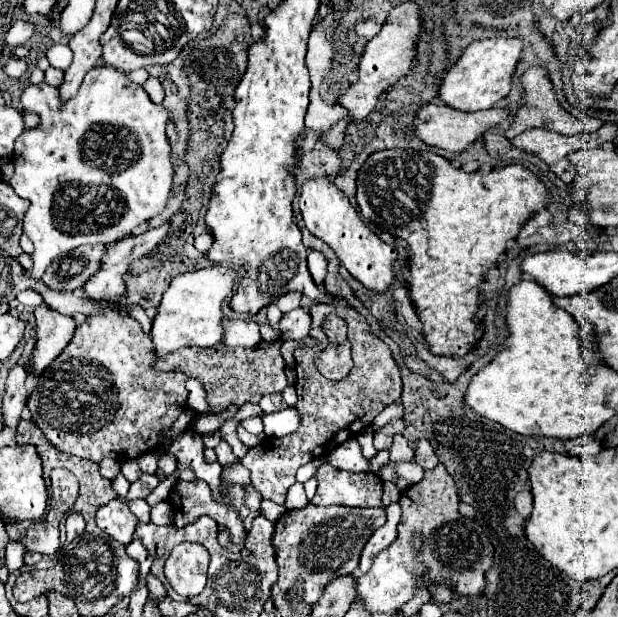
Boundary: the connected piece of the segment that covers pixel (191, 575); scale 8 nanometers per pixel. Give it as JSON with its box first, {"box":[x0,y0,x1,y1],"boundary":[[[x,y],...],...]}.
{"box":[164,543,210,597],"boundary":[[[181,543],[170,553],[164,575],[178,595],[192,597],[204,591],[209,563],[210,555],[200,544]]]}

